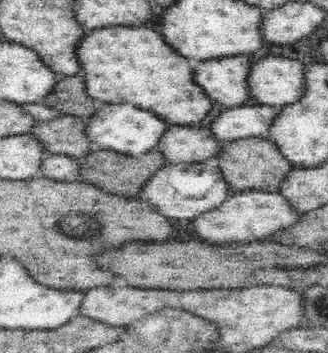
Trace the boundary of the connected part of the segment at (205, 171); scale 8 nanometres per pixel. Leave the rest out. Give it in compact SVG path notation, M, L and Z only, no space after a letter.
M216 157L195 163L166 163L143 185L142 199L147 199L151 205L155 205L159 213L165 217L193 219L199 213L219 207L231 195L220 171Z

